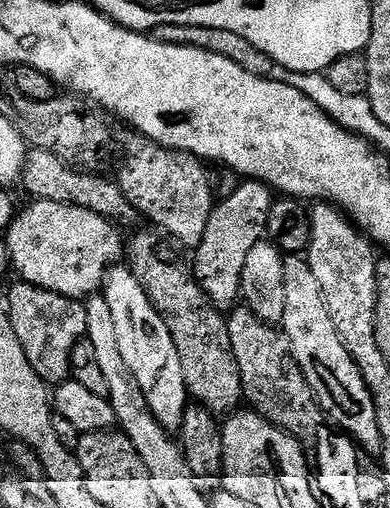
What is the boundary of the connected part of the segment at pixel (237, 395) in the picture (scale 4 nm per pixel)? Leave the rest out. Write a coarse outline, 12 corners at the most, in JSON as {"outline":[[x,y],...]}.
{"outline":[[160,234],[130,268],[173,335],[188,394],[216,415],[244,395],[227,317]]}

